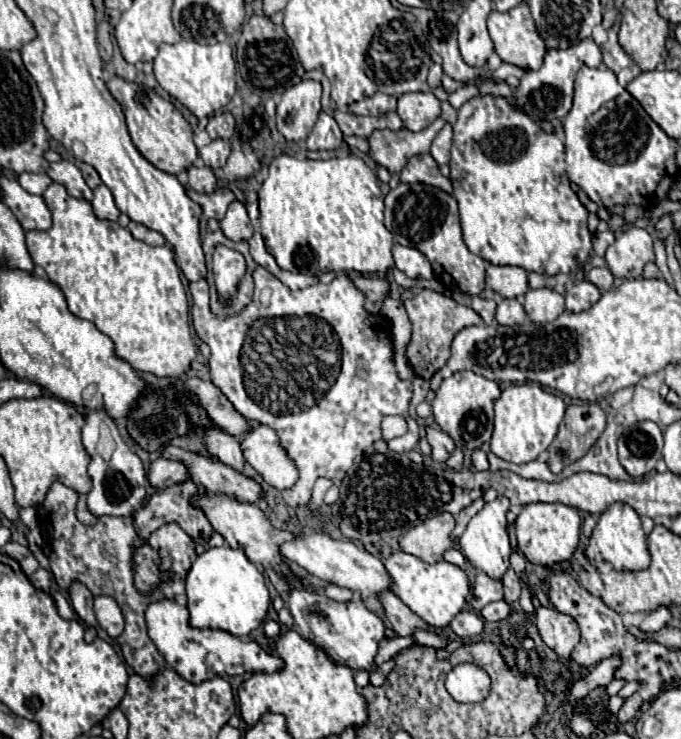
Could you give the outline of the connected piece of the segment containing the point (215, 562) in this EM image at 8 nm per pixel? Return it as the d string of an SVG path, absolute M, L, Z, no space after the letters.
M209 547L197 555L185 577L187 585L187 609L191 613L191 625L199 629L225 629L235 637L245 637L257 629L269 609L269 591L261 571L247 559L243 549Z

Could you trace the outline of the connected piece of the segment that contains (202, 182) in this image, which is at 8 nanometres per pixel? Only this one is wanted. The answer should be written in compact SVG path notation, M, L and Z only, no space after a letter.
M189 167L187 169L189 187L193 187L199 193L213 193L217 187L217 179L209 167Z

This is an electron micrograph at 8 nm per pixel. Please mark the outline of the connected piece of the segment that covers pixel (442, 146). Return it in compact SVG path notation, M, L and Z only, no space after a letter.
M447 123L439 135L435 137L433 141L433 147L431 147L431 155L435 157L435 161L439 164L439 169L445 177L449 177L449 160L450 150L452 147L453 129L452 126Z

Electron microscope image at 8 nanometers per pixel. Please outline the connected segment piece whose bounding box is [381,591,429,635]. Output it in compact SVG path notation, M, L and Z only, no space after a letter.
M385 591L381 595L381 605L387 613L387 619L391 621L391 627L397 635L413 635L415 629L429 629L429 625L415 615L399 597L395 597L391 591Z

